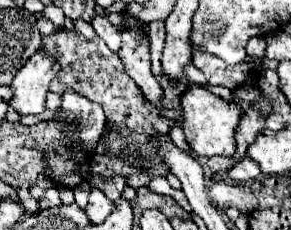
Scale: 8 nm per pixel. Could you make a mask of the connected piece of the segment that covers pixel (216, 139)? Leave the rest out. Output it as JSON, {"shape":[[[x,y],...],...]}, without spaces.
{"shape":[[[200,85],[188,87],[180,95],[180,105],[182,105],[182,115],[184,115],[182,131],[186,135],[190,149],[194,151],[194,155],[198,155],[198,157],[214,157],[214,155],[230,157],[232,149],[236,147],[234,127],[238,125],[238,119],[240,119],[240,107],[216,97],[214,93],[206,91]]]}

